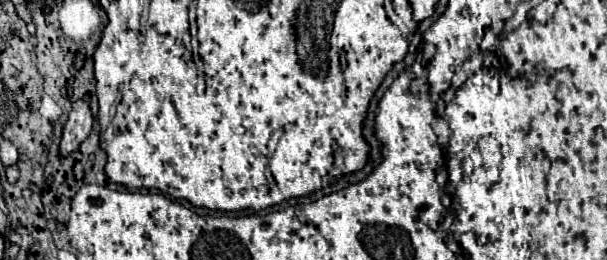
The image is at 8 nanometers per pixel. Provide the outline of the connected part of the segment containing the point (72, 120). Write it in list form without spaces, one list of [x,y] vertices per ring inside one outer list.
[[[74,102],[72,110],[68,114],[68,120],[62,130],[62,140],[60,140],[60,158],[68,158],[72,152],[78,150],[78,146],[88,138],[92,130],[92,112],[88,102]]]

